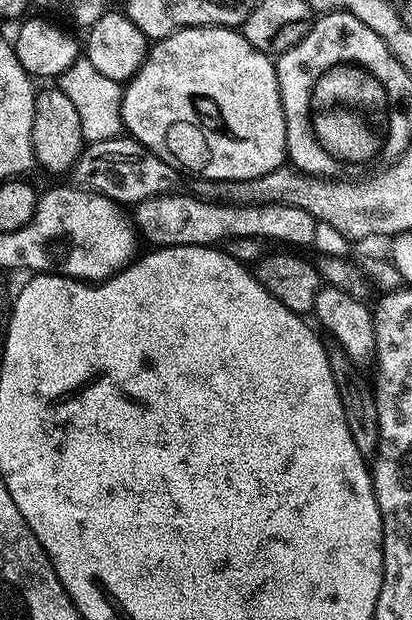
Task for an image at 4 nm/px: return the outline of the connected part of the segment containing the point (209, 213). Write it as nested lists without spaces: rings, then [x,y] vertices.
[[[195,193],[159,194],[135,203],[134,221],[139,231],[149,238],[153,247],[162,246],[216,246],[228,238],[252,237],[259,240],[273,238],[292,246],[311,247],[315,240],[317,221],[297,206],[290,204],[237,205],[201,198]]]

